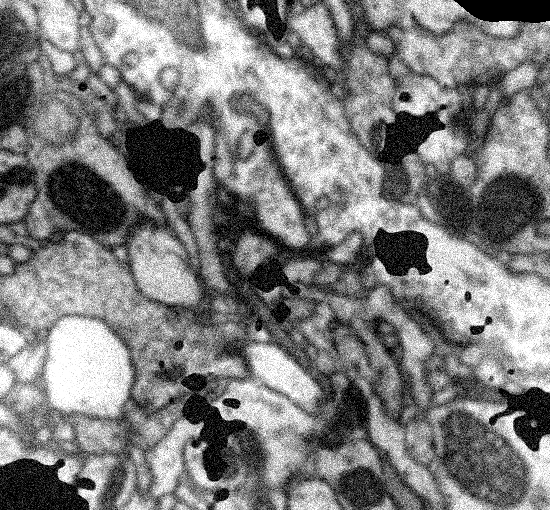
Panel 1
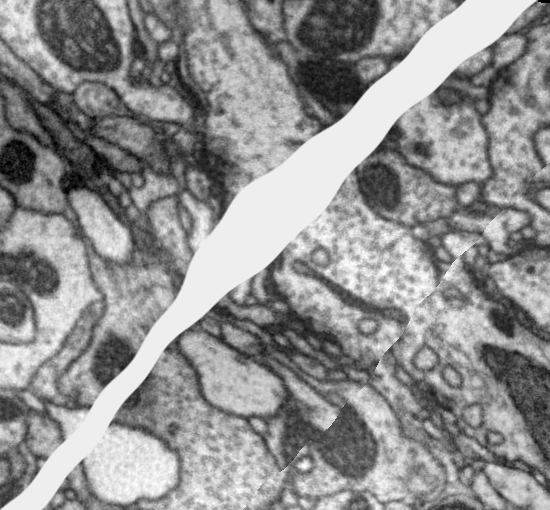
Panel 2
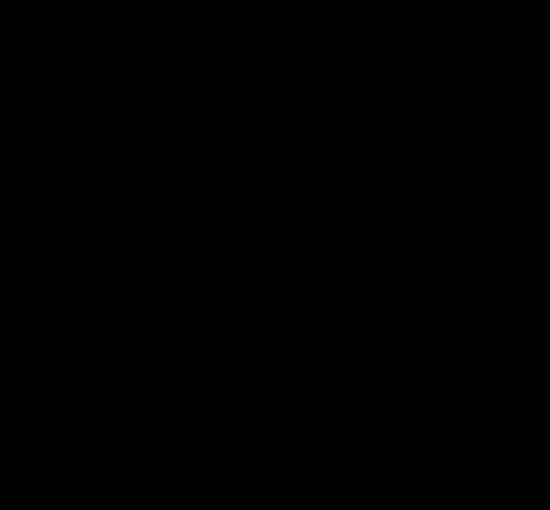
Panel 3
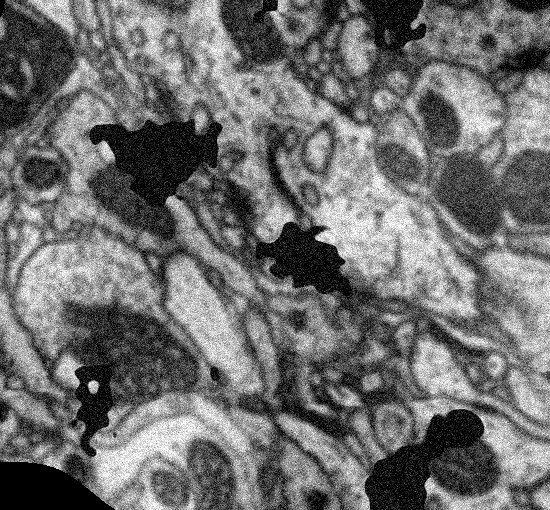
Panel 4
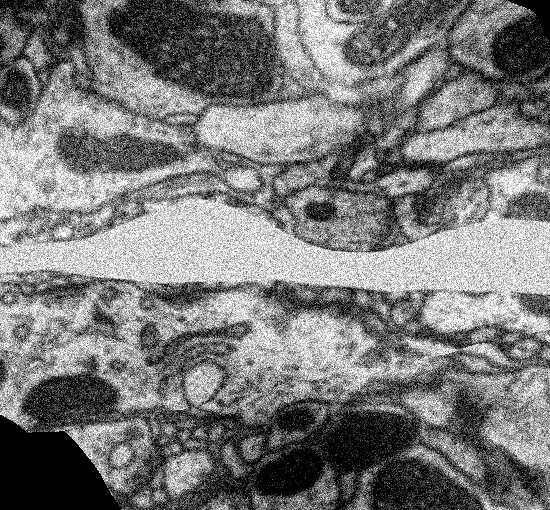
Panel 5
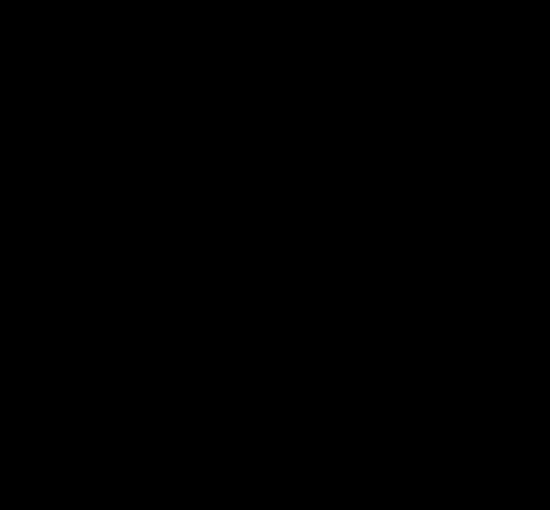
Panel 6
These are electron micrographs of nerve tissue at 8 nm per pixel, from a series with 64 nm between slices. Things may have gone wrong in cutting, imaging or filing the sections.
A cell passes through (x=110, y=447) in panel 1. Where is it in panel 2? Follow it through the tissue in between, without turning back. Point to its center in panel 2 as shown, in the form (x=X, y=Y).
(x=43, y=440)

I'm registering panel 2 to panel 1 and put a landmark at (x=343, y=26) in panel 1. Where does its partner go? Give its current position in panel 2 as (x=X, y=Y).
(x=477, y=225)

